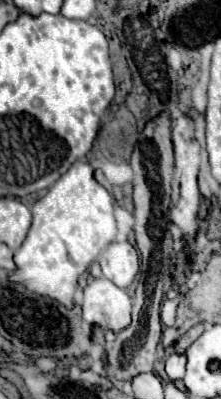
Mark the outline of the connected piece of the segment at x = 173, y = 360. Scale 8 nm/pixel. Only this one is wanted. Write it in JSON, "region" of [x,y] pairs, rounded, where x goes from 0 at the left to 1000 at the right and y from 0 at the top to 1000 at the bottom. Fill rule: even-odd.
{"region":[[[774,885],[747,905],[747,935],[774,955],[810,955],[837,935],[837,890],[801,890],[801,885]]]}

